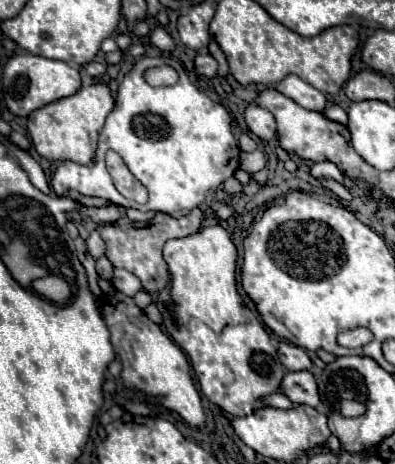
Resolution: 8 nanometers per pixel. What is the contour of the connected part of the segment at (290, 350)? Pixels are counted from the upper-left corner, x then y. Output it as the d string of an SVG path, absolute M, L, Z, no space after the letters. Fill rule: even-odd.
M289 342L279 344L279 358L289 372L301 372L301 370L311 368L311 360L309 360L307 352L295 344L289 344Z

